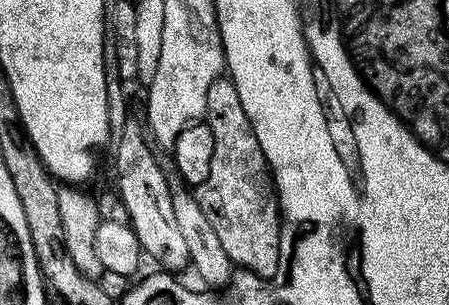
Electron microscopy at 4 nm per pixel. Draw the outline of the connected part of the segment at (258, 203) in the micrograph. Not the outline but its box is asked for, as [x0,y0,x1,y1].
[194,76,279,278]

